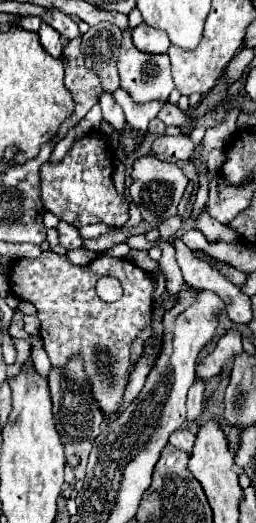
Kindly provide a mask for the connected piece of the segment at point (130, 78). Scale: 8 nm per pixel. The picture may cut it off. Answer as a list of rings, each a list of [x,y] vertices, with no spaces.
[[[124,30],[124,42],[118,56],[118,72],[120,88],[126,90],[136,104],[148,104],[152,100],[168,102],[168,96],[174,90],[168,54],[142,54],[134,48],[130,30]]]

